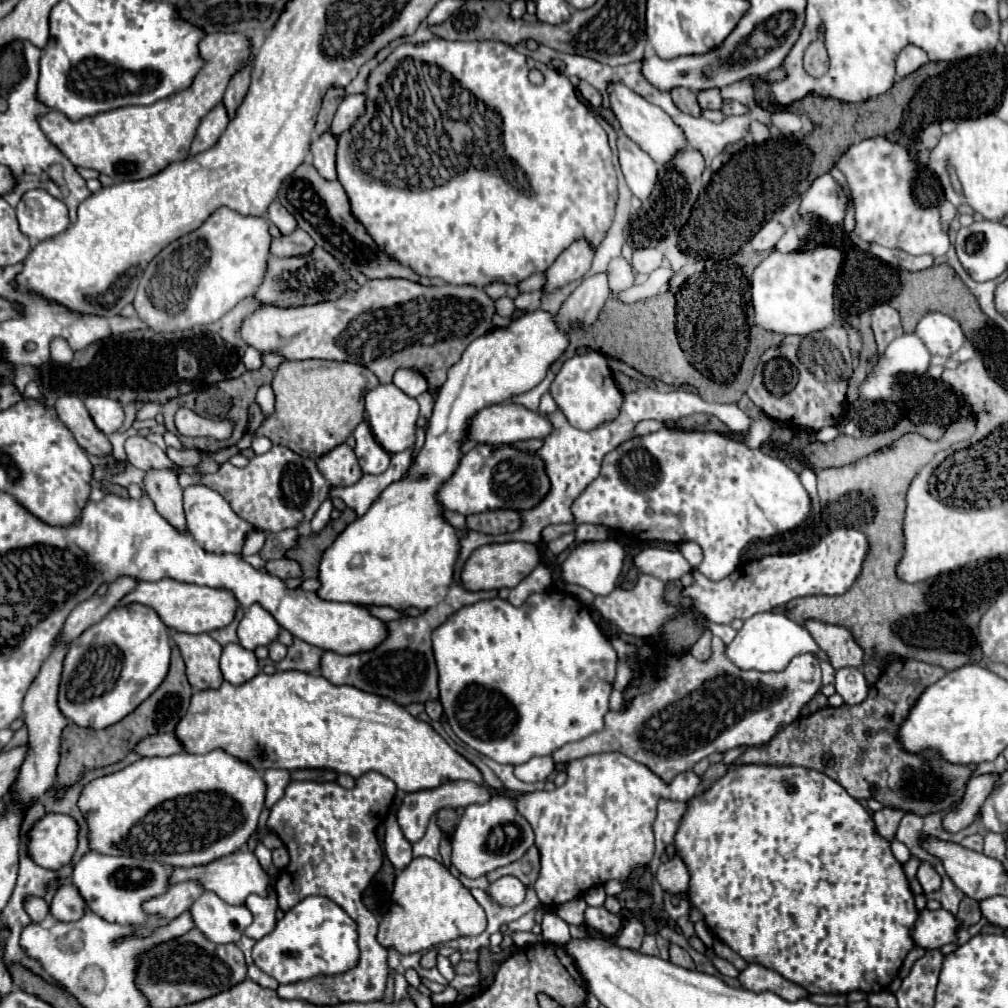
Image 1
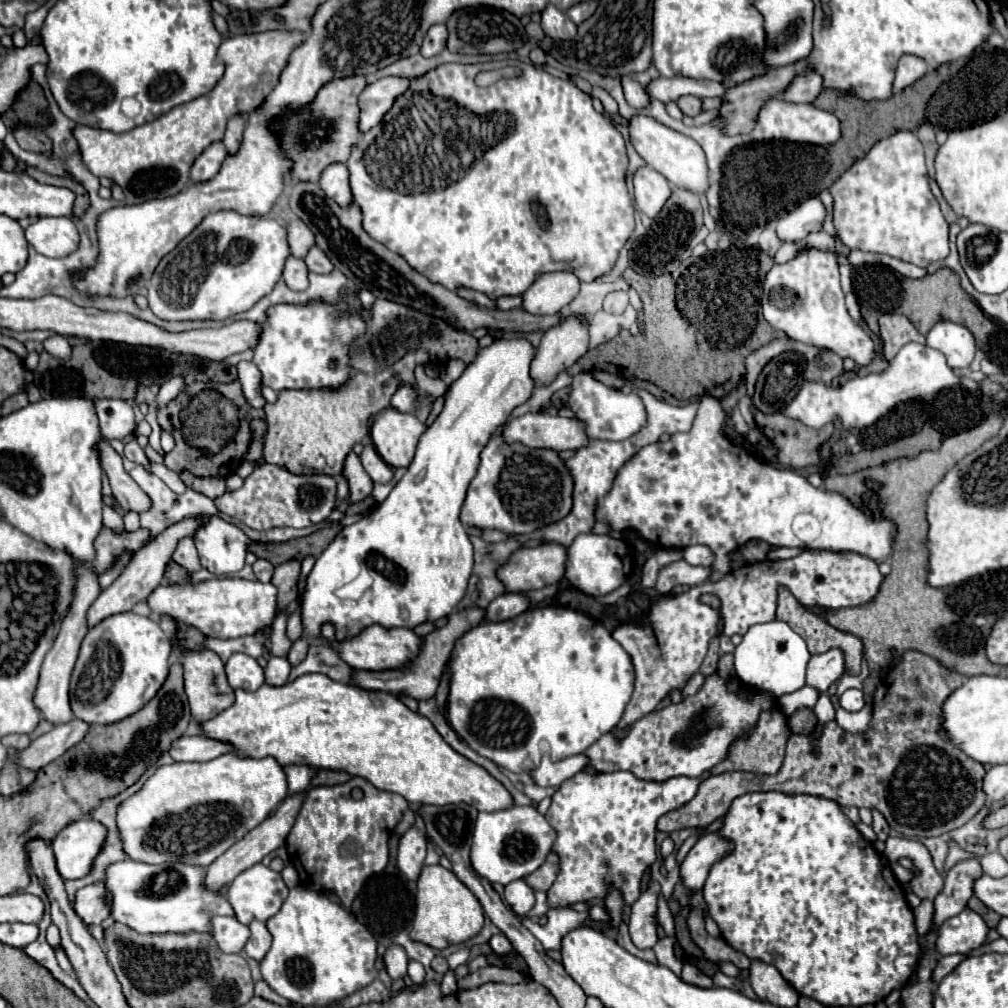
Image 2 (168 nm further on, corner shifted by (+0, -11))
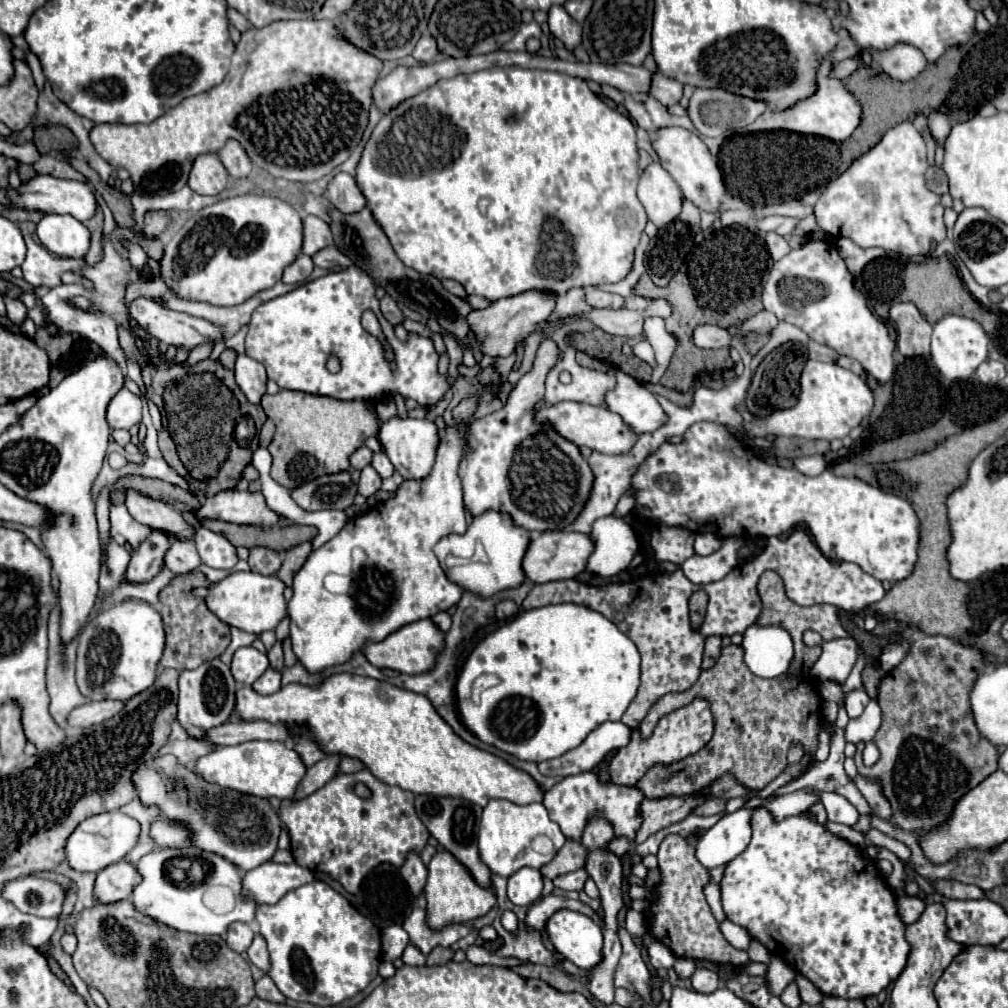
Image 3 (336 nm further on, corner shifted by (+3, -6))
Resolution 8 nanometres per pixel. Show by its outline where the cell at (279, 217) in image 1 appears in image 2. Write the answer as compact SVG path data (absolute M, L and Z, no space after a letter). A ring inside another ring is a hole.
M292 220L286 228L292 256L304 258L308 250L314 246L314 234L310 232L310 228L306 228L306 224L302 224L302 220Z

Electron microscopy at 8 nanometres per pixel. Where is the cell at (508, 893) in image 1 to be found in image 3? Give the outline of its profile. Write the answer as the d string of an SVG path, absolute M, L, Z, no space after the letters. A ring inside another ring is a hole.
M523 867L509 877L507 897L513 905L533 905L543 891L543 877L539 869Z

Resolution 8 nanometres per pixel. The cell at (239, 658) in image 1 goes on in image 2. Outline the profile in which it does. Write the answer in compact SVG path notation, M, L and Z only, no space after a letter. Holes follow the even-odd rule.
M232 654L226 662L226 674L232 688L242 690L256 690L264 684L264 670L262 666L246 654Z

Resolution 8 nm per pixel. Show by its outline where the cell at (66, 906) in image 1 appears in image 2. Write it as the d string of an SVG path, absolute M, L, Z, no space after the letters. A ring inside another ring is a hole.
M104 880L78 890L74 910L84 924L100 924L106 920L110 916L110 900L106 896Z

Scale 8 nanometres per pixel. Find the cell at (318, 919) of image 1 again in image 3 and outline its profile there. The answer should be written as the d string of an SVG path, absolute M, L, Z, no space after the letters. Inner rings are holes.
M323 881L291 889L275 905L257 907L255 919L269 947L271 969L267 975L293 1001L331 1007L357 995L377 977L381 963L377 927Z

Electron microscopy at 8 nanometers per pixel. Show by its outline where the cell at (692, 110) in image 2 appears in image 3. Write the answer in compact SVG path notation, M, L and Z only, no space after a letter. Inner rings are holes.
M657 71L655 77L653 77L653 83L651 83L651 95L667 107L677 105L683 97L683 83L675 81L675 79L669 79L669 77L663 77Z

